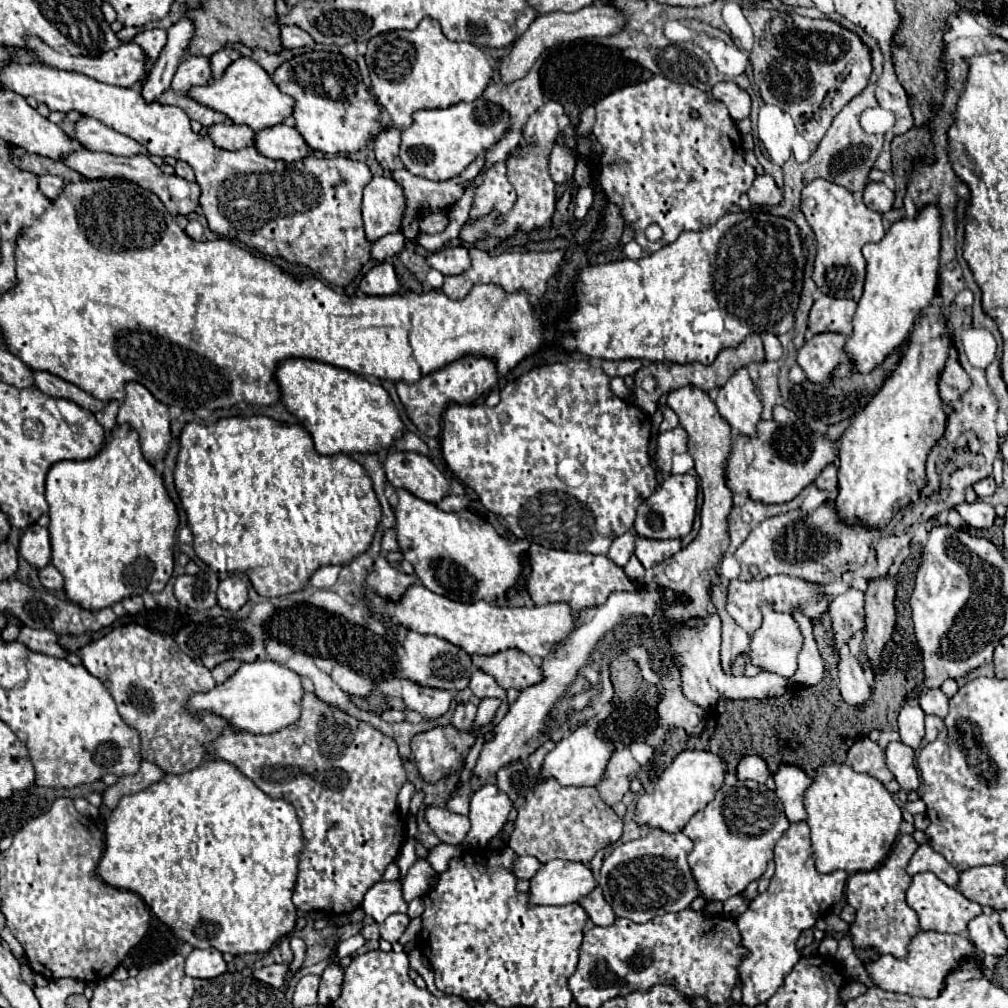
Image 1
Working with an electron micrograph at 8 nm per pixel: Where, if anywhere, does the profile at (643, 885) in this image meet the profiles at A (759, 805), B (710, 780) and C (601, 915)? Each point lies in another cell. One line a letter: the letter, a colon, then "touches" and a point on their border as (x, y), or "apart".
A: touches (688, 862)
B: touches (667, 831)
C: touches (606, 900)

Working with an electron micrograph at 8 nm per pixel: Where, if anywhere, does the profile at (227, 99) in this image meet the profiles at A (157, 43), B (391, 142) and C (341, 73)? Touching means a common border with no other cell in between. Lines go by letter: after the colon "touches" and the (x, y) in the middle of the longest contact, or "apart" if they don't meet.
A: apart
B: apart
C: touches (283, 93)

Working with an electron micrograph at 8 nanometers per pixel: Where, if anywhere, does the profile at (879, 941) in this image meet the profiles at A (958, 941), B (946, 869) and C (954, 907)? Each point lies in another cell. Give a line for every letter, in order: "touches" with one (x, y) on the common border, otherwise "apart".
A: touches (906, 949)
B: touches (908, 862)
C: touches (910, 906)

